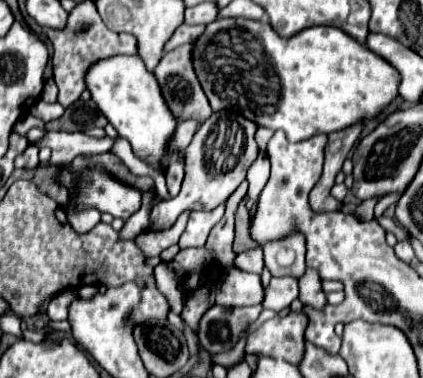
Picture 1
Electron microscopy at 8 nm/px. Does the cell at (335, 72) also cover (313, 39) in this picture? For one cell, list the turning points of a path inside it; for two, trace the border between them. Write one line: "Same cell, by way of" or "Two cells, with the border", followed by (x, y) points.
Same cell, by way of (328, 51)

